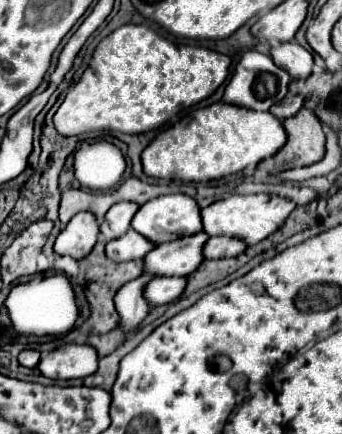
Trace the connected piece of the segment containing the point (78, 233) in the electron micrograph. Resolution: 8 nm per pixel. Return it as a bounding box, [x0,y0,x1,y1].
[54,211,98,259]

